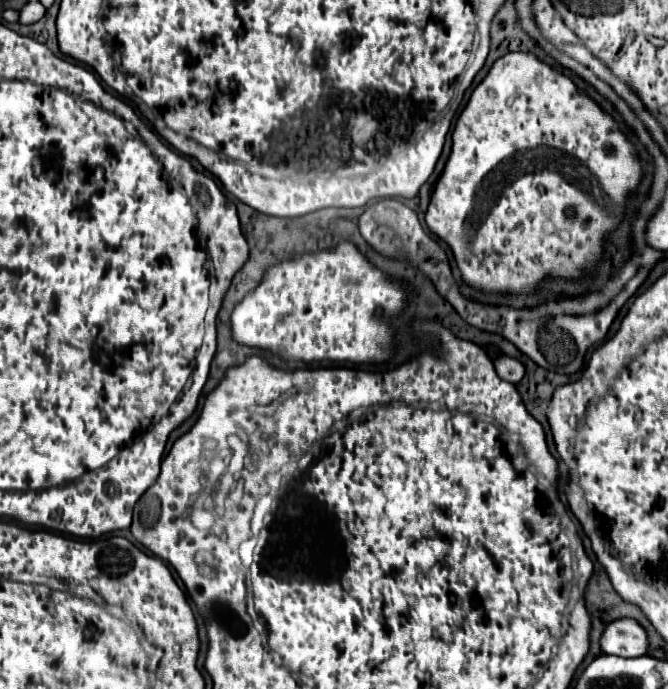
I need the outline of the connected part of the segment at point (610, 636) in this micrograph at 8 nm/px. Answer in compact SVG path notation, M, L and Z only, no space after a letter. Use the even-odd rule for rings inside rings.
M630 618L614 620L606 626L600 636L600 648L604 654L614 654L622 658L644 656L648 648L648 638L644 628Z

